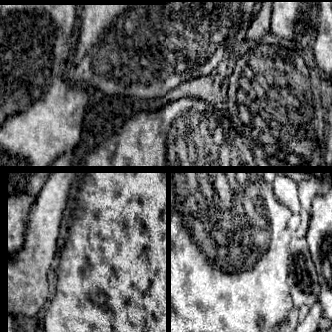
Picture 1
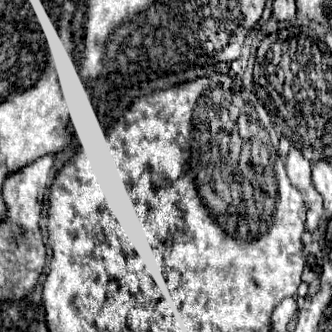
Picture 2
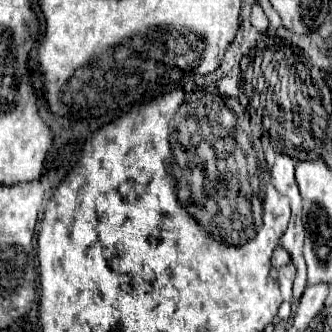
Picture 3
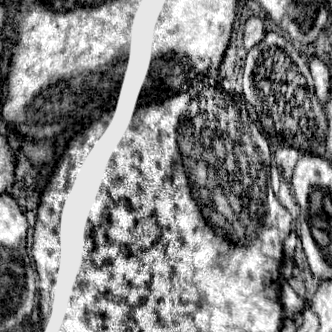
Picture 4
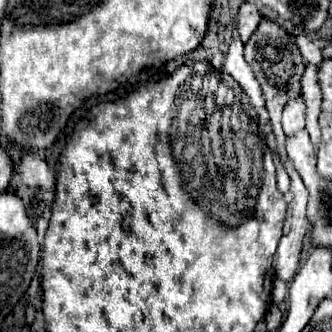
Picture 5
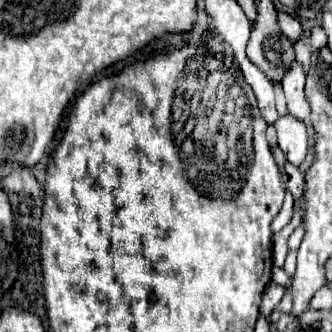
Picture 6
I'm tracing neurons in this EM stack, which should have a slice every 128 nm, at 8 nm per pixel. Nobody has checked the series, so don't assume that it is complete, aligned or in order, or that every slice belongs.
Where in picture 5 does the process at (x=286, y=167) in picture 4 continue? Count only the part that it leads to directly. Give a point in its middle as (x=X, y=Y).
(x=295, y=110)

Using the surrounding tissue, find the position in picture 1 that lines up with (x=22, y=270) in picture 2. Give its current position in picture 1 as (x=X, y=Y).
(x=23, y=297)

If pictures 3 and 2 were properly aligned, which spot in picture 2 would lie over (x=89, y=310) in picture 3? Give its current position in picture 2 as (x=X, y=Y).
(x=94, y=293)

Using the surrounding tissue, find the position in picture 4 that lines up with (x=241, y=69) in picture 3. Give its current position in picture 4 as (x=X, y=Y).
(x=244, y=80)

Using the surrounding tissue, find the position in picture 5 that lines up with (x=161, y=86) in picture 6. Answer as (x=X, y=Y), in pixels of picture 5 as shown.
(x=160, y=88)

